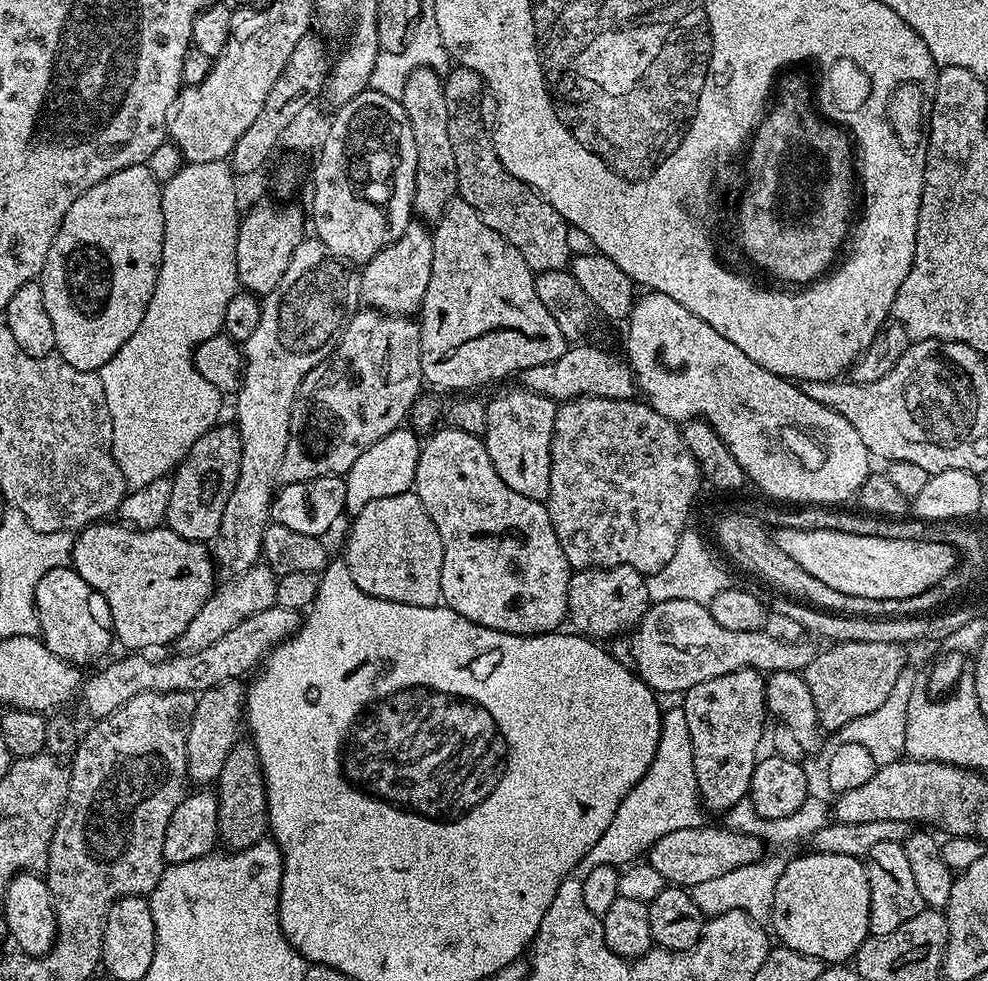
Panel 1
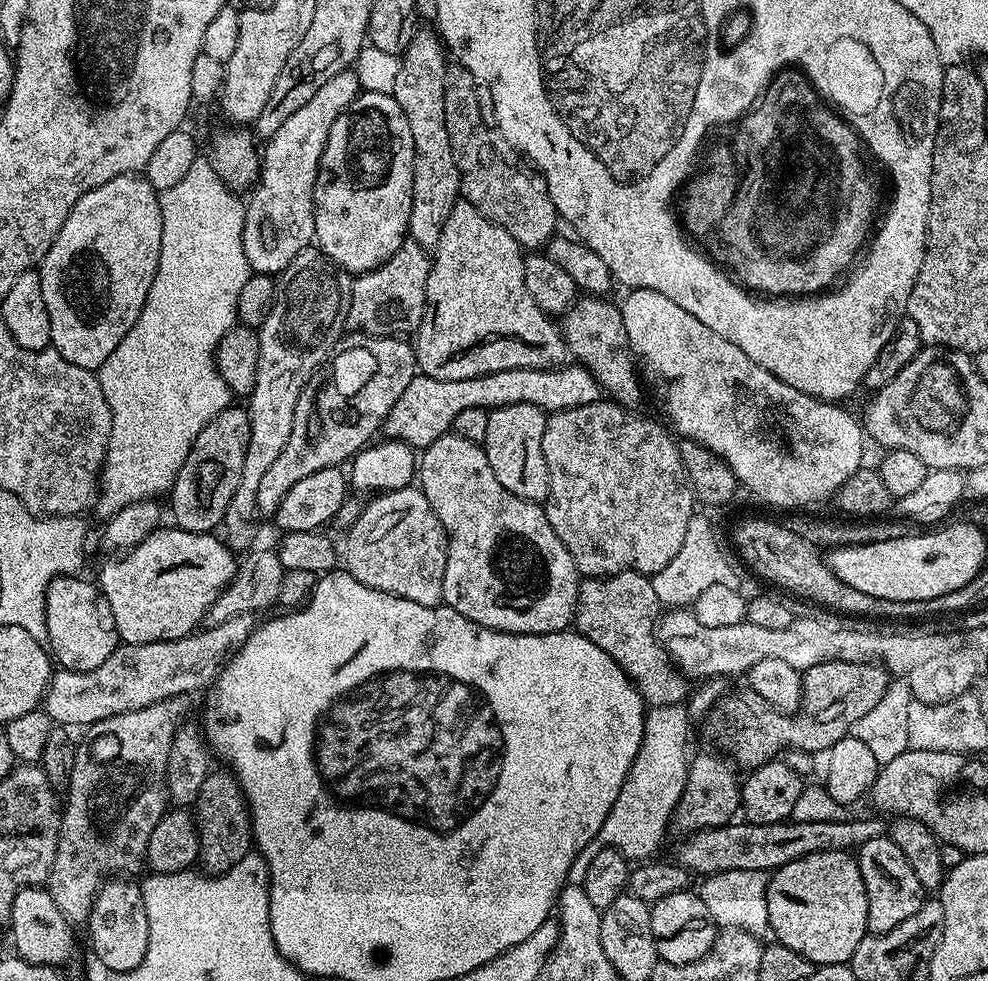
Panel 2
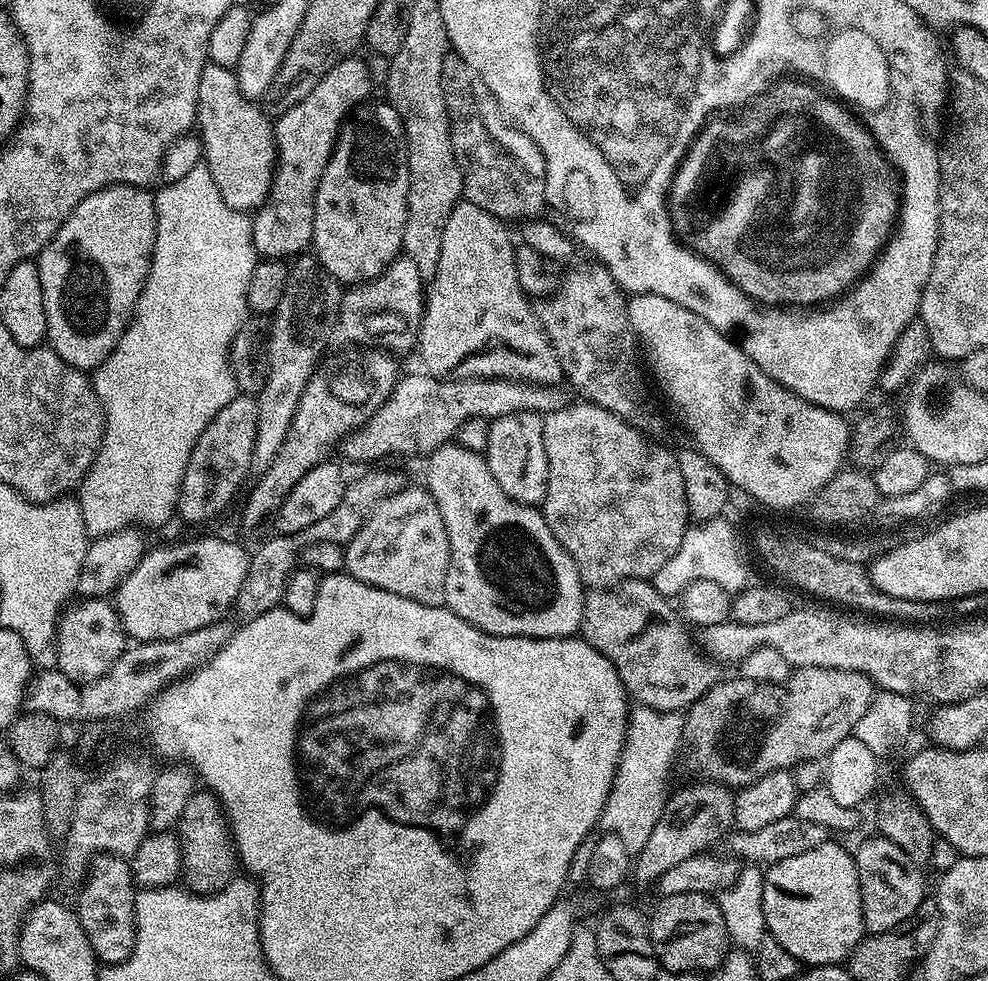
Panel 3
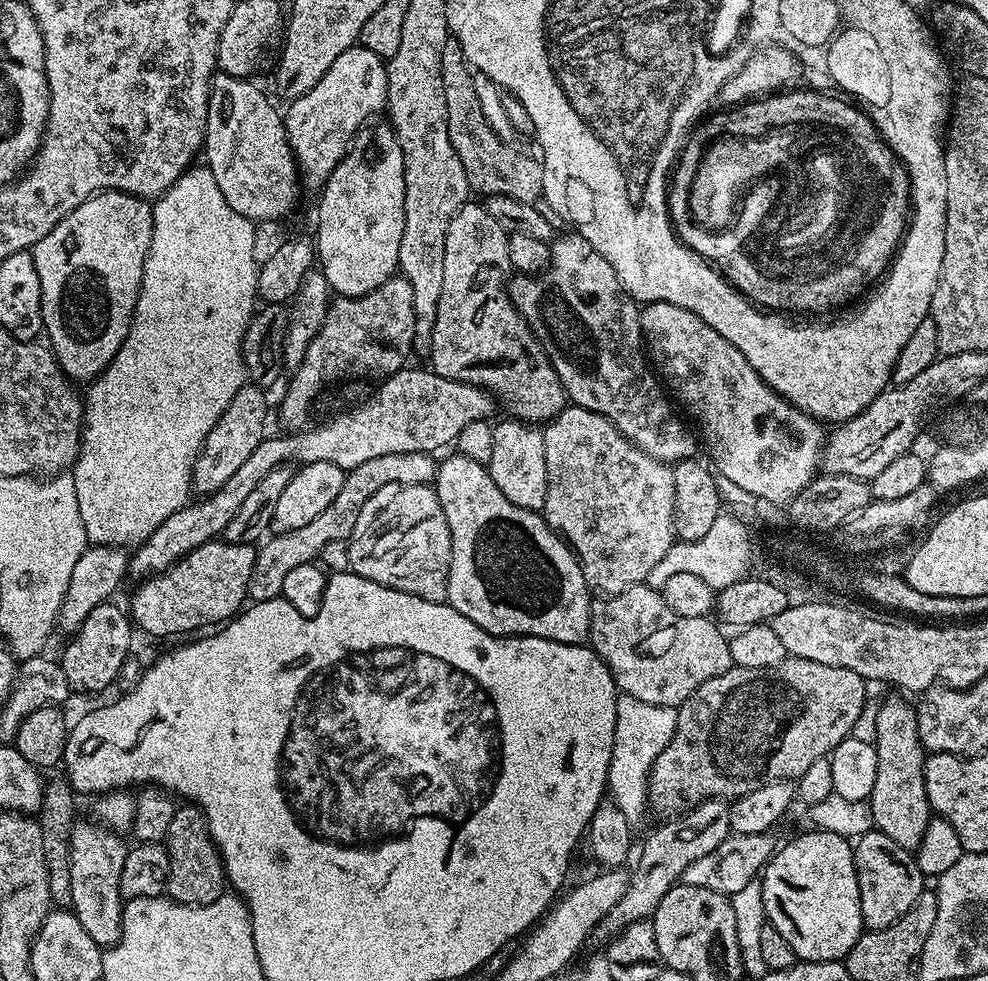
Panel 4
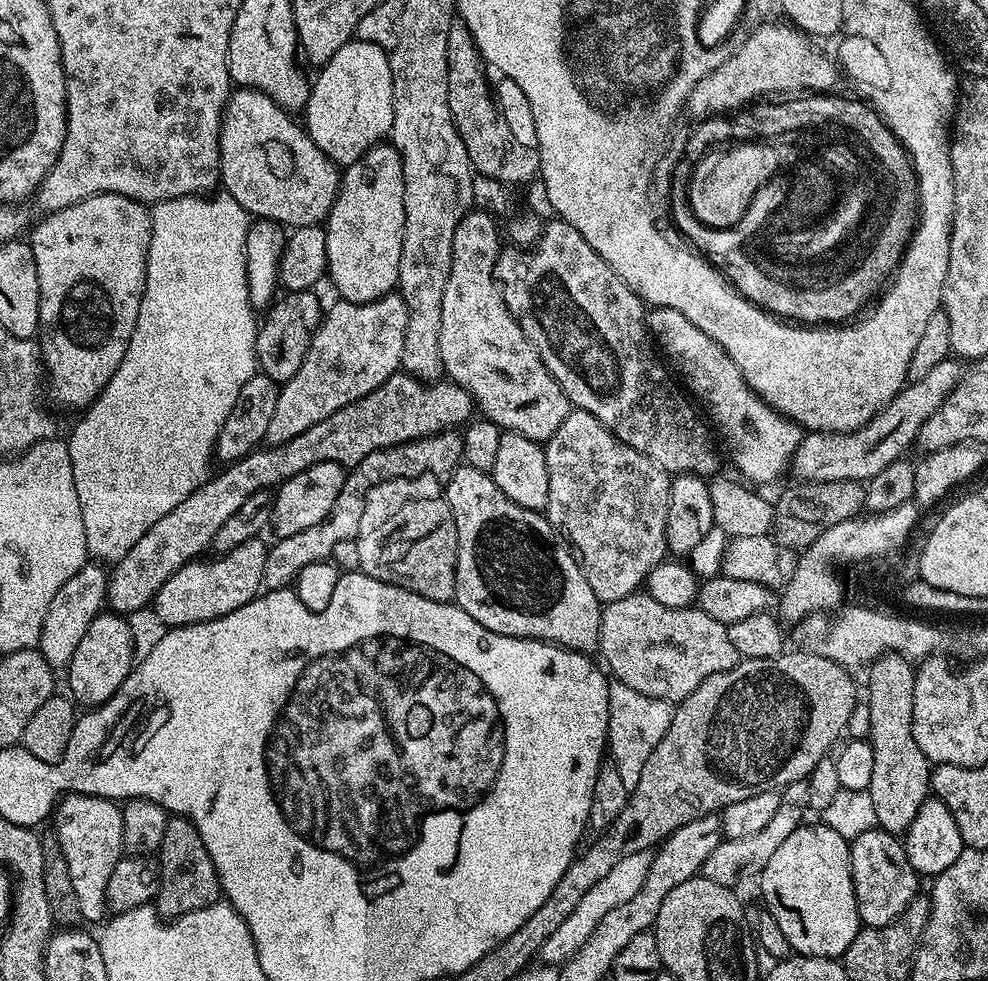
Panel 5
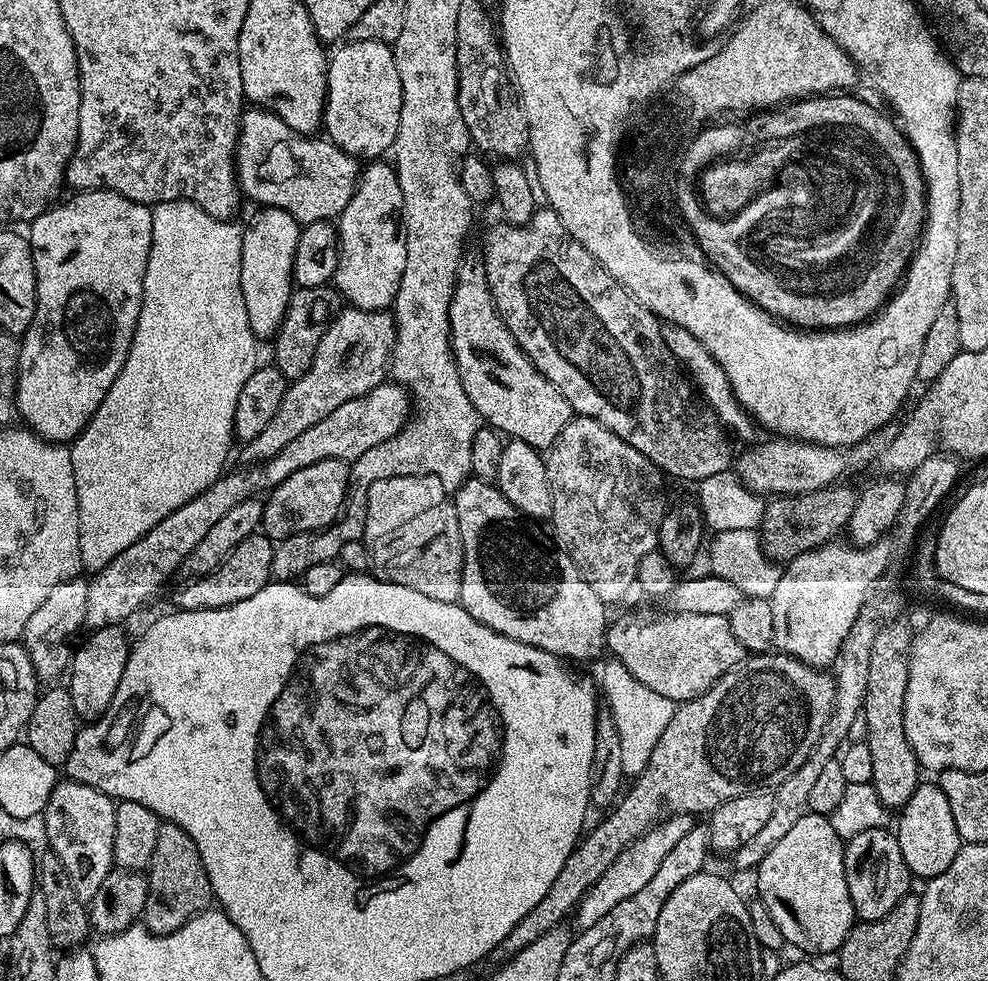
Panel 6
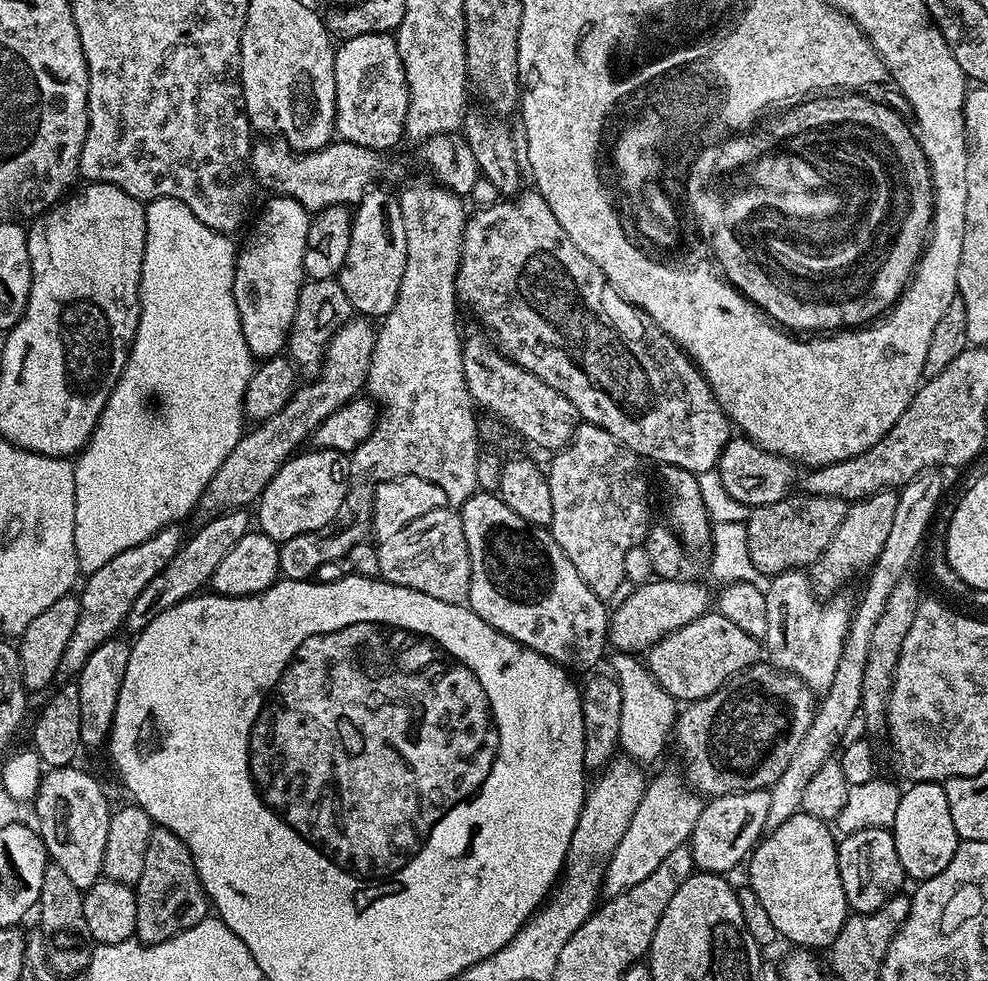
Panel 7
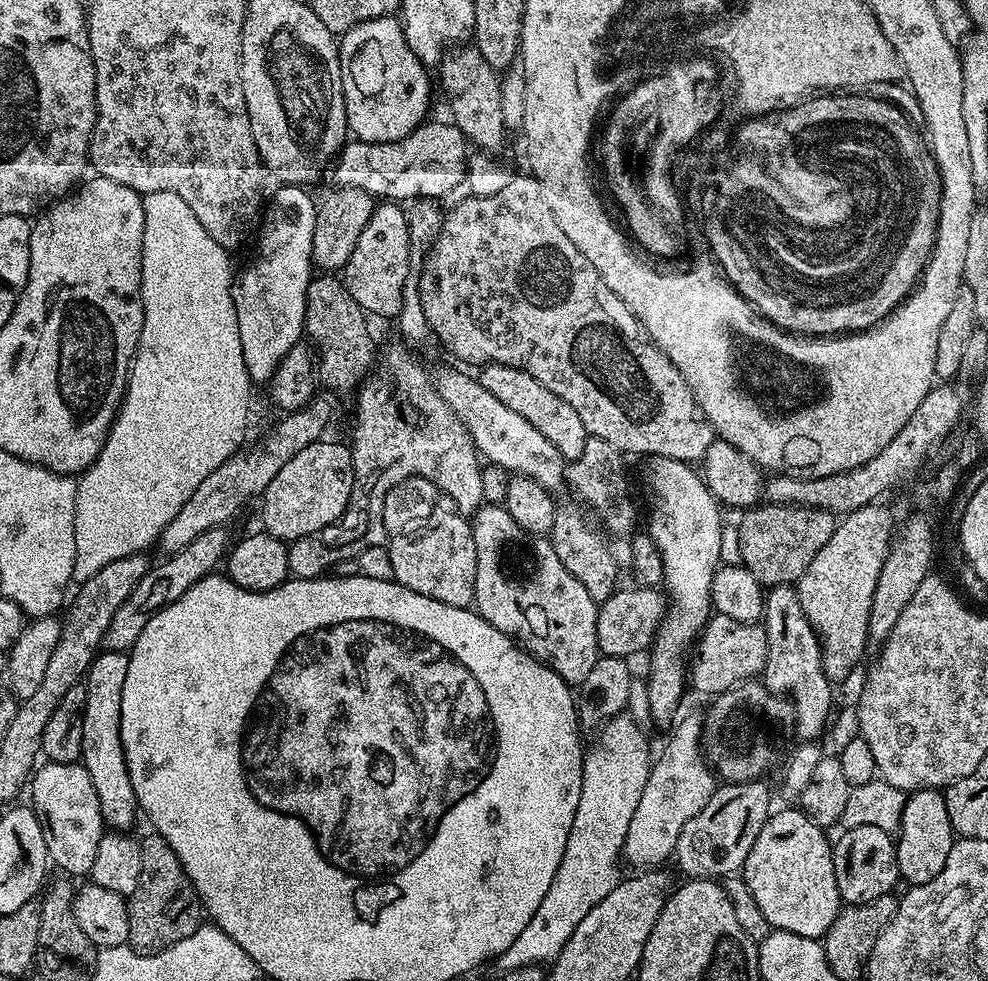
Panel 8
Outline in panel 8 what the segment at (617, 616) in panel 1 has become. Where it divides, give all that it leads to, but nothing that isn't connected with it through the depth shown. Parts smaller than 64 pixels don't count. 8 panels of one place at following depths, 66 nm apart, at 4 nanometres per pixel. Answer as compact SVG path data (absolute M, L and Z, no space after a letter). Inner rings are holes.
M713 615L694 645L694 655L690 660L691 687L693 684L698 691L705 692L708 698L715 698L735 684L757 679L766 666L767 653L766 634L759 623L743 624L734 622L734 618Z

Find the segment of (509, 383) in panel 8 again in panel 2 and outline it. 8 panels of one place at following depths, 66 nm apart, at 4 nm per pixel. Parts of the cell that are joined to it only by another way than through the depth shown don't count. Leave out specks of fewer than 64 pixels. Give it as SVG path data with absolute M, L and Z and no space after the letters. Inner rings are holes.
M456 203L454 210L450 210L450 218L446 218L446 226L442 226L442 238L438 238L431 257L424 317L414 333L416 362L423 375L439 380L461 380L498 370L555 368L565 363L561 329L552 325L553 317L543 312L526 290L524 258L518 241L510 238L502 226L487 220L472 204Z

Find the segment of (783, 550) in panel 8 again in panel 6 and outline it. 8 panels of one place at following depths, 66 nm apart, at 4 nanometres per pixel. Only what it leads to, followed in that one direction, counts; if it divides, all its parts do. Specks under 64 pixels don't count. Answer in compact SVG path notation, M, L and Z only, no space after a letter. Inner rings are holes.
M837 482L822 490L769 499L764 505L764 517L758 529L765 555L776 562L787 562L839 537L848 527L850 514L854 514L858 495L855 487L847 488L845 484Z

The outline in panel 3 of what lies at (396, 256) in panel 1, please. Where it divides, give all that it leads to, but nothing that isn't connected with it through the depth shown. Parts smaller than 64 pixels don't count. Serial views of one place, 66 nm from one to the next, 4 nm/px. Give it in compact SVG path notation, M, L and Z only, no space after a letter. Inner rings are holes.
M398 258L378 278L349 287L340 303L340 313L336 319L335 331L345 340L345 345L361 348L383 348L386 352L401 354L417 347L420 339L420 320L424 316L426 281L418 274L418 266L407 258Z

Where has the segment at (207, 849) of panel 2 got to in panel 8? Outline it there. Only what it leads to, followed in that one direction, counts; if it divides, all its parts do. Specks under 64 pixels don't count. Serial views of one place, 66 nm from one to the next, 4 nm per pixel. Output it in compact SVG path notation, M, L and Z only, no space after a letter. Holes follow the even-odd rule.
M155 830L140 840L142 854L142 875L138 878L138 887L134 894L127 897L129 914L129 938L127 945L142 956L153 956L166 950L182 938L190 938L194 930L205 923L206 913L200 902L200 895L190 882L178 854L170 850L170 842L162 838Z

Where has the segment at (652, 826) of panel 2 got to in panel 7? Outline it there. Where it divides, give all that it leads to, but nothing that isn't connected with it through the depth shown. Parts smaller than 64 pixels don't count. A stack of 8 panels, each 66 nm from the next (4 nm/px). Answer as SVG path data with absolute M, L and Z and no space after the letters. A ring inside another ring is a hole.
M616 652L613 655L611 675L618 682L622 698L622 722L620 723L620 745L623 755L641 766L649 766L670 744L678 715L678 701L654 678L647 663L631 652Z

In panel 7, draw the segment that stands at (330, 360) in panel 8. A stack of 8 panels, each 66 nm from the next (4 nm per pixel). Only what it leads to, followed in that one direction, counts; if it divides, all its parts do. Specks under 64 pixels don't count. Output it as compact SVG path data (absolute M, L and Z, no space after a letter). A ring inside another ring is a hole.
M305 279L302 290L298 294L298 310L294 310L292 329L288 331L286 345L287 355L305 377L312 378L322 367L322 353L328 347L328 341L334 333L353 319L350 298L346 298L339 279L310 280Z

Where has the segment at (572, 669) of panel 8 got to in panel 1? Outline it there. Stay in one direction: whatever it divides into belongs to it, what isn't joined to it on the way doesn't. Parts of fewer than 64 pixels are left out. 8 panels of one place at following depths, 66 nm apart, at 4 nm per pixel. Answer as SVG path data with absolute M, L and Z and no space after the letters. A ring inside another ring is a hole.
M447 426L441 429L423 441L414 491L442 538L443 603L470 622L515 636L557 631L568 615L568 591L574 569L558 542L558 534L554 534L547 507L539 500L526 498L526 494L518 494L518 490L510 490L498 478L481 437Z

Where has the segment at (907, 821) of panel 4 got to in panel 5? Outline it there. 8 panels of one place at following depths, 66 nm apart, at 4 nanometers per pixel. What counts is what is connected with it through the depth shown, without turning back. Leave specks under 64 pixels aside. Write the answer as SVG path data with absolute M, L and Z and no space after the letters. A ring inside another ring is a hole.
M889 654L879 656L867 669L868 672L868 696L866 702L870 706L870 734L868 743L874 750L874 771L870 778L868 793L870 799L874 801L874 814L879 827L885 832L893 834L903 834L907 832L910 822L918 814L918 806L922 806L924 800L929 799L930 785L932 782L933 765L918 750L918 742L914 742L914 682L916 681L916 671L913 661L905 656Z

